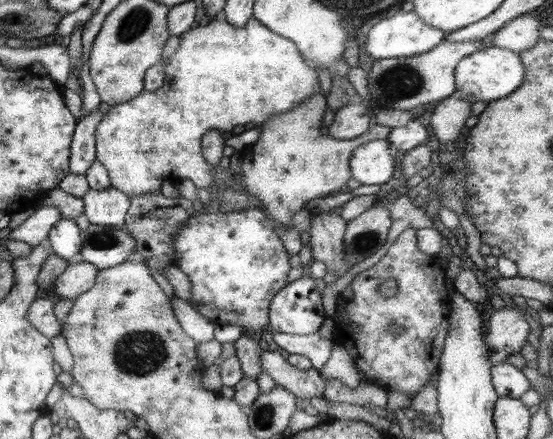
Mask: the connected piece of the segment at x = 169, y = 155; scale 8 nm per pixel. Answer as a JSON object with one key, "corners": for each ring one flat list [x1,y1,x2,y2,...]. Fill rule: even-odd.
{"corners":[[223,17,214,19,205,26,189,28,180,39,172,60,165,63,161,87,153,92,142,90,136,98,111,106,103,115,95,131,97,160,108,170,113,187,128,197,156,193,165,181,175,184,180,179,190,179,197,188,218,194,222,211,258,208,258,200,248,194,211,187,215,171,202,155,201,137,211,129,222,133,248,123,262,126,276,115,294,111,305,99,322,92,317,71,291,39,270,31,254,17,244,27,234,27]]}

